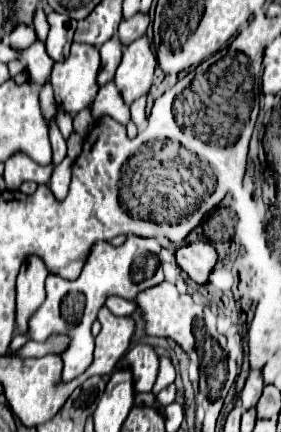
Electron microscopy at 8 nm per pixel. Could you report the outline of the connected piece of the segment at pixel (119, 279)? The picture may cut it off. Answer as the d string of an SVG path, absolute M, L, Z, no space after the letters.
M126 236L126 242L118 248L114 248L108 242L96 242L92 246L92 252L86 260L86 266L78 280L70 282L60 276L48 274L46 278L46 300L44 304L30 316L28 320L28 336L36 342L44 342L50 334L68 334L72 338L70 348L62 354L64 360L64 380L76 378L76 374L82 374L90 362L92 362L92 350L94 350L94 336L90 334L92 322L96 320L98 310L104 306L108 296L120 296L126 300L132 300L138 292L156 286L164 280L162 266L158 260L158 252L162 246L154 238L136 238Z

